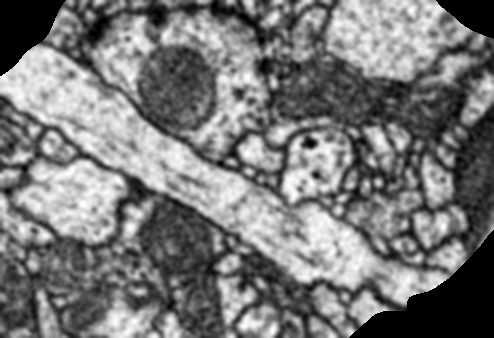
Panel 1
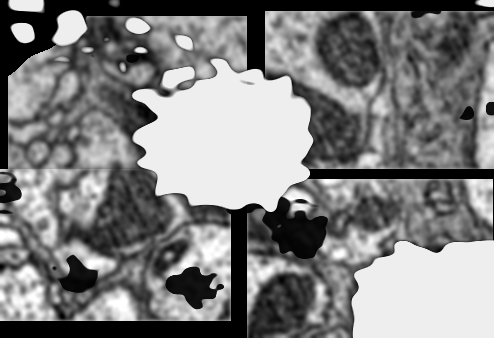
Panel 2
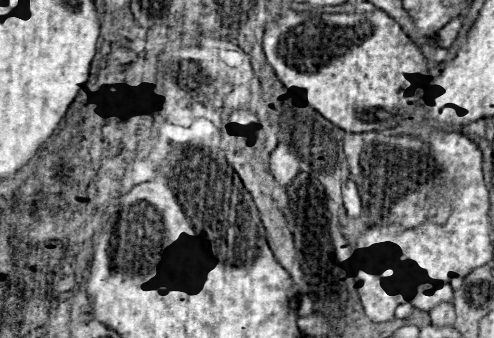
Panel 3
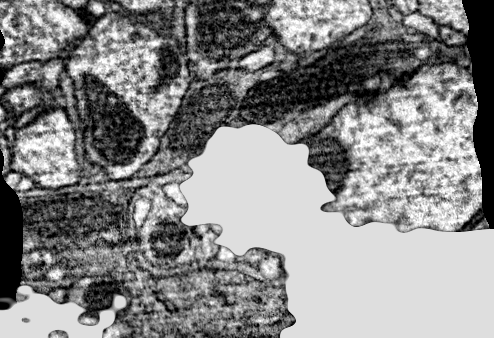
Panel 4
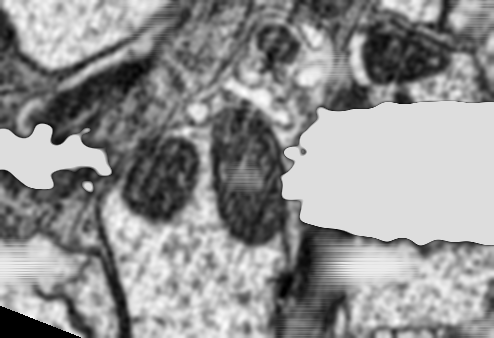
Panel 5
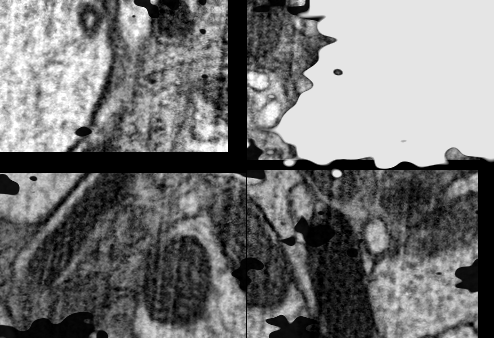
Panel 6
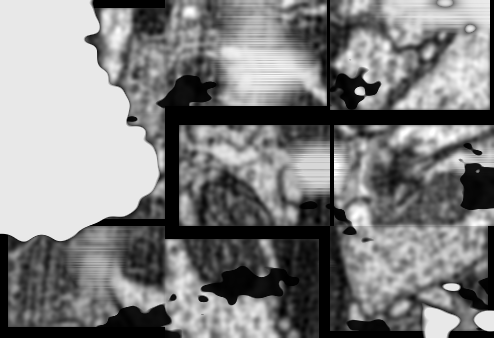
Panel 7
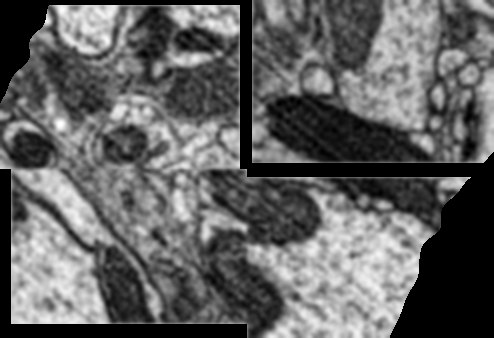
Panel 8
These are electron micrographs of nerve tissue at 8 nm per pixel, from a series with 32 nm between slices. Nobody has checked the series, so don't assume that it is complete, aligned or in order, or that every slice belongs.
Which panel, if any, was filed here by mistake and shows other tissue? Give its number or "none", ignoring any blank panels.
1

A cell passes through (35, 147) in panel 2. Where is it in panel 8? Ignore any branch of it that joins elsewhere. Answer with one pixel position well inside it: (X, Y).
(469, 76)

